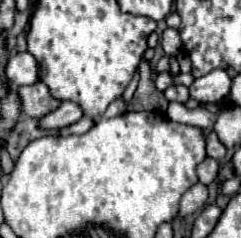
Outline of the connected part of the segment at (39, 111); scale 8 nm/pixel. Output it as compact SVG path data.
M42 82L32 84L32 86L20 86L18 94L22 98L22 110L34 118L42 118L62 104L62 100L56 100L50 94L48 86Z

